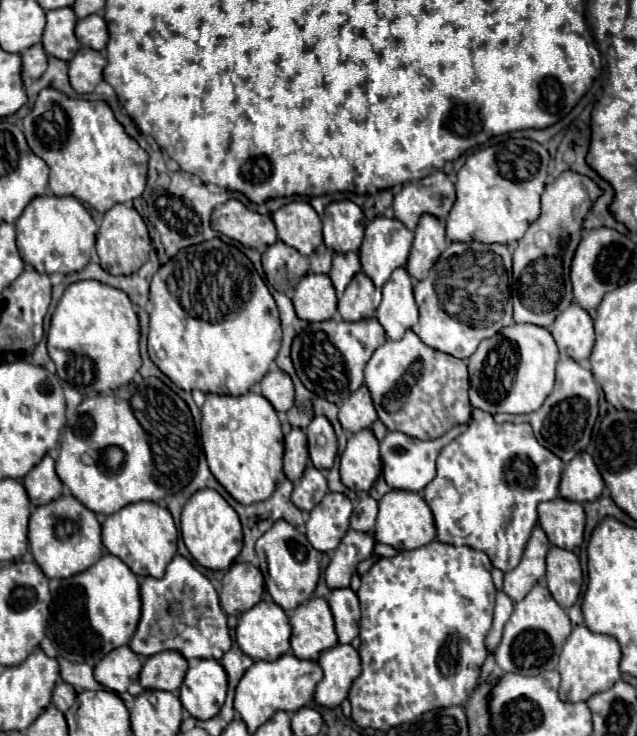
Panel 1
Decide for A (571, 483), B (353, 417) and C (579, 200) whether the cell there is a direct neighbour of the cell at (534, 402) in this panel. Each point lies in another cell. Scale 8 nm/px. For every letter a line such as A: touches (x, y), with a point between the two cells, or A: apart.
A: apart
B: apart
C: touches (532, 324)

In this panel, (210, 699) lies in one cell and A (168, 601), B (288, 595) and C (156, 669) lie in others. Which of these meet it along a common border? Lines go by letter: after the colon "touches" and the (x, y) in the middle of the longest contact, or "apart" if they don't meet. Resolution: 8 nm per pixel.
A: touches (208, 658)
B: apart
C: touches (183, 678)

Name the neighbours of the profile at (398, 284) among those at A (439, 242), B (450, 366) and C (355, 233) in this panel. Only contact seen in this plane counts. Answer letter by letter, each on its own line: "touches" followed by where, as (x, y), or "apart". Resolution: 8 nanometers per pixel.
A: touches (409, 274)
B: touches (400, 338)
C: apart

